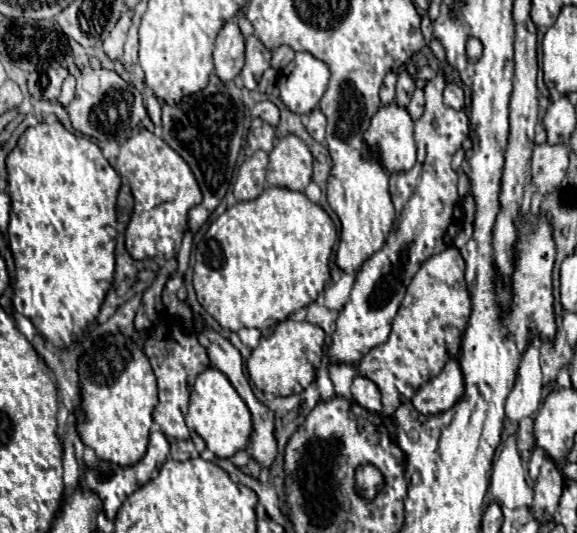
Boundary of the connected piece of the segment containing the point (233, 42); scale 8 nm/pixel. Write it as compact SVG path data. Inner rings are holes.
M226 21L216 37L214 69L226 83L232 81L244 67L244 35L236 21Z

